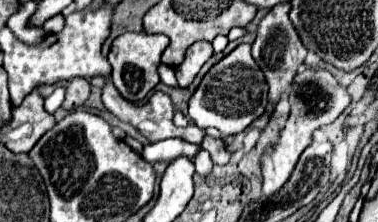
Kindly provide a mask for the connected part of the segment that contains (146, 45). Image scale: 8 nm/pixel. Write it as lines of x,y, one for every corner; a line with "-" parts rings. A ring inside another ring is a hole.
122,33
112,41
108,53
108,61
112,65
112,81
128,101
144,99
158,85
160,77
156,67
160,63
160,55
166,49
166,45
168,45
166,35
150,35
150,33

